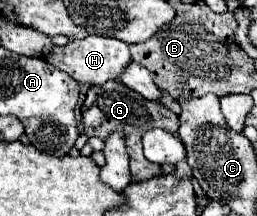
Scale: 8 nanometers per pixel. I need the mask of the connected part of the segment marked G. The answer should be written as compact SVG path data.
M110 80L102 86L90 86L84 106L82 106L82 124L88 136L96 136L106 140L112 132L124 132L126 148L130 154L130 166L134 174L134 158L140 160L142 156L142 134L144 130L152 128L164 128L164 130L178 130L178 116L164 108L160 102L152 102L136 94L134 90L122 86L118 80Z

